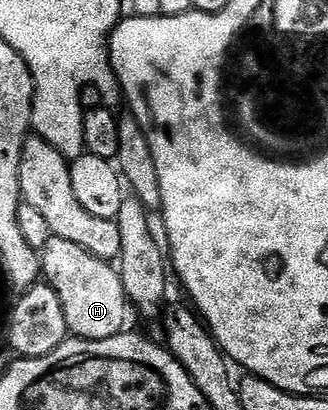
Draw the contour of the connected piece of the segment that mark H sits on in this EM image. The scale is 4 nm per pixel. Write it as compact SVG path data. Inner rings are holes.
M50 236L48 242L40 249L42 261L42 276L45 283L49 284L52 290L56 290L56 298L60 298L60 306L64 306L64 322L67 333L73 334L79 340L103 340L120 334L127 327L126 308L128 301L121 271L111 261L101 260L88 250L80 250L80 246L72 242L64 242L64 238Z

